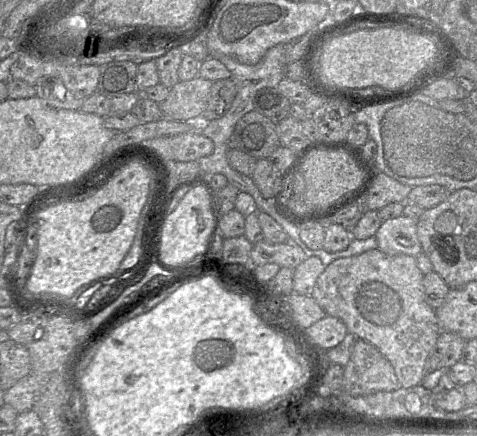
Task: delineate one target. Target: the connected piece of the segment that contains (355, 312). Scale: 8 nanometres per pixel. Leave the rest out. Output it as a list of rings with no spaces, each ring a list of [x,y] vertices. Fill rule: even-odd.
[[[378,248],[371,249],[359,255],[336,259],[326,266],[311,296],[326,315],[344,322],[349,333],[374,345],[393,366],[400,386],[410,388],[421,384],[427,373],[427,358],[442,332],[435,309],[425,302],[423,277],[416,257],[387,255]]]

